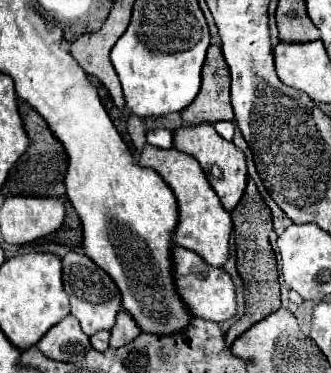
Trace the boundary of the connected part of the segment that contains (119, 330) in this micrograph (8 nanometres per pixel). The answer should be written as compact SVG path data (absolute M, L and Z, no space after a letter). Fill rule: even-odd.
M120 310L118 312L118 318L116 318L116 324L114 328L110 330L110 346L112 348L122 348L124 344L130 344L138 334L138 324L134 324L134 318L126 312L126 310Z

